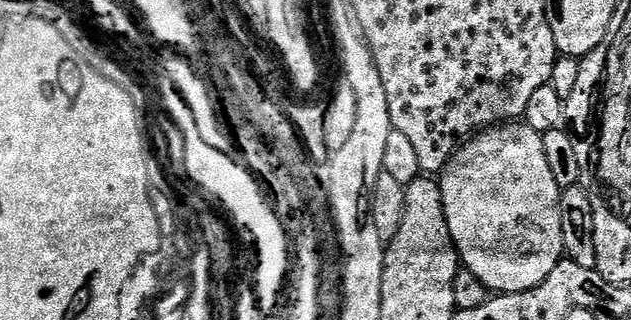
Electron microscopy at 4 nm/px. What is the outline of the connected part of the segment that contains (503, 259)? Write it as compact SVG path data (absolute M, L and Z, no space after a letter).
M521 121L490 127L458 147L439 175L443 209L460 262L464 270L479 277L479 281L483 281L493 293L519 293L539 285L565 255L562 188L557 187L555 177L551 177L541 137L542 132L525 126Z

